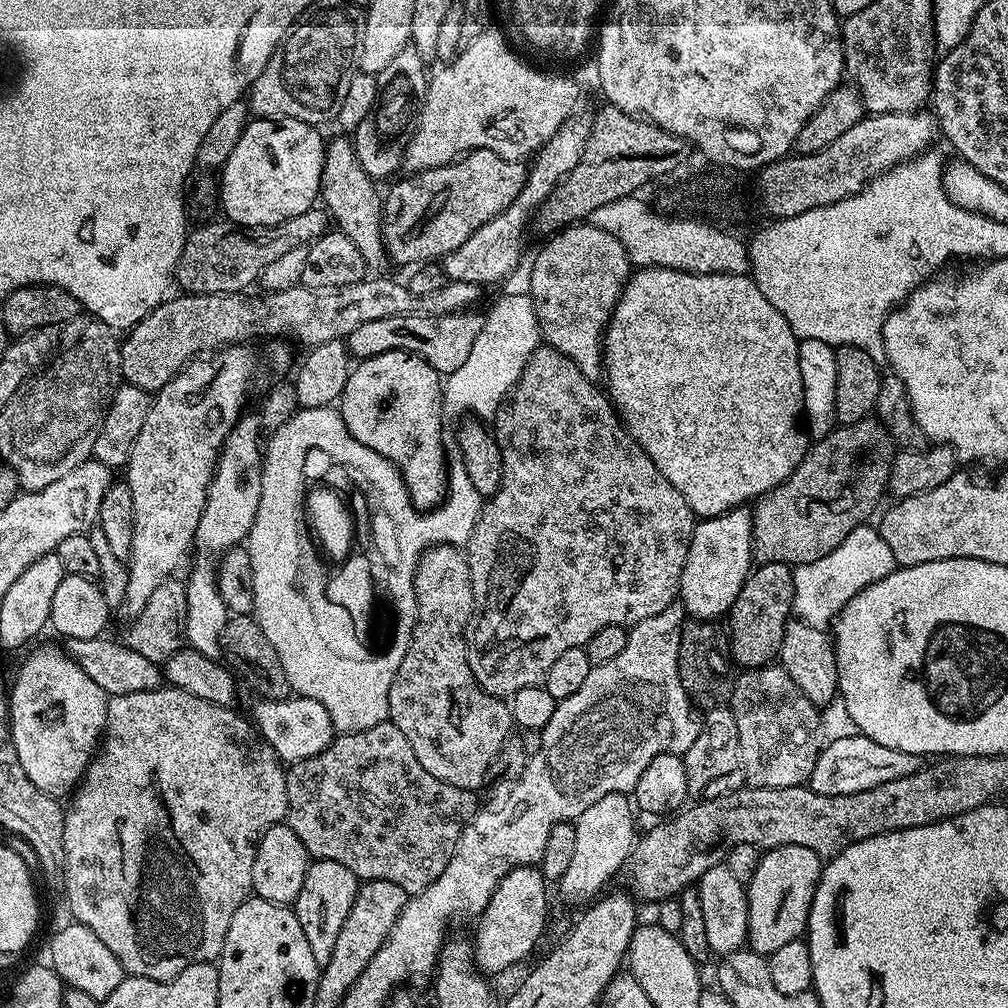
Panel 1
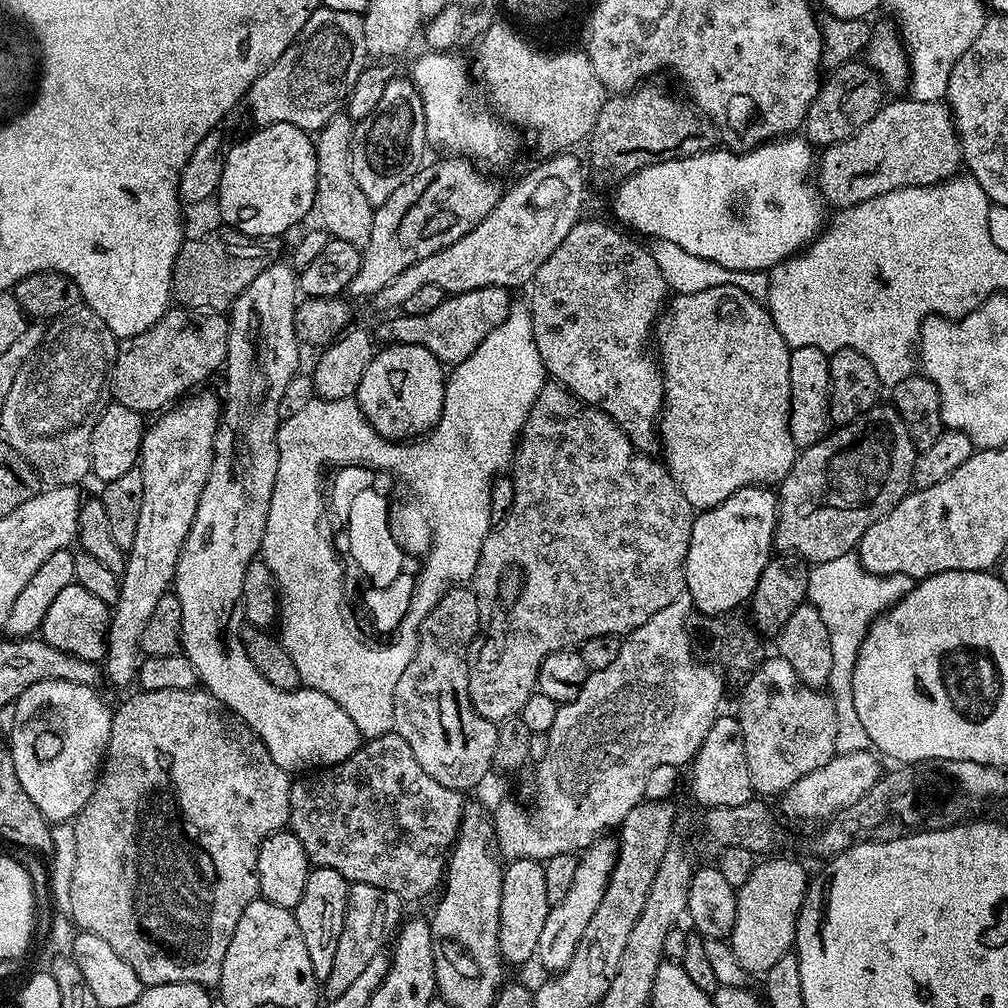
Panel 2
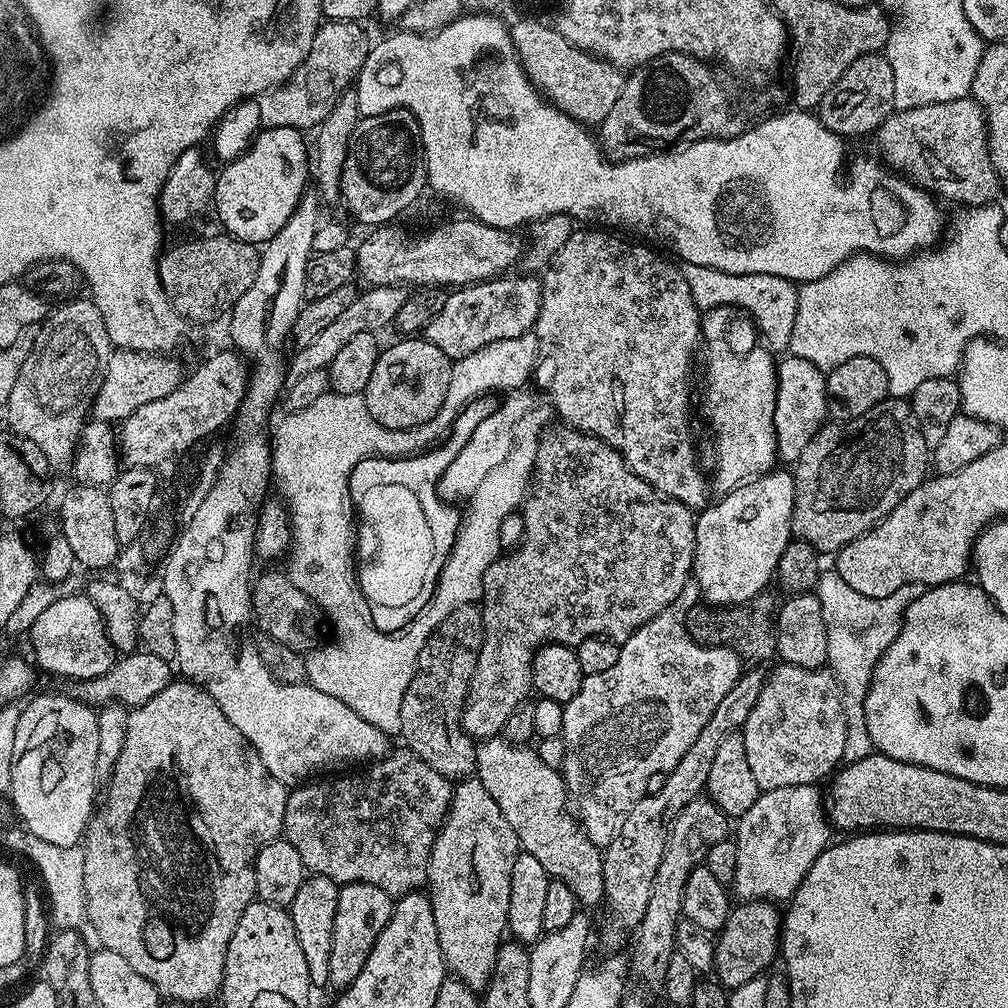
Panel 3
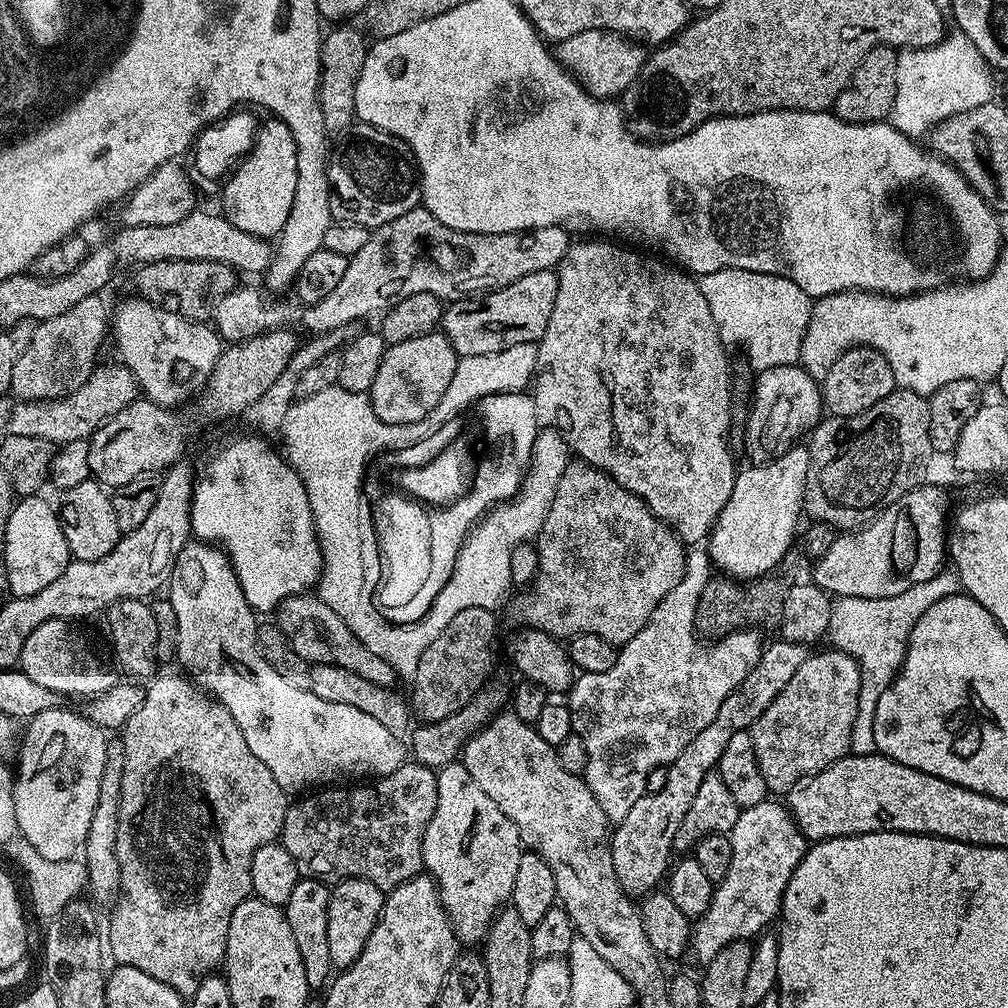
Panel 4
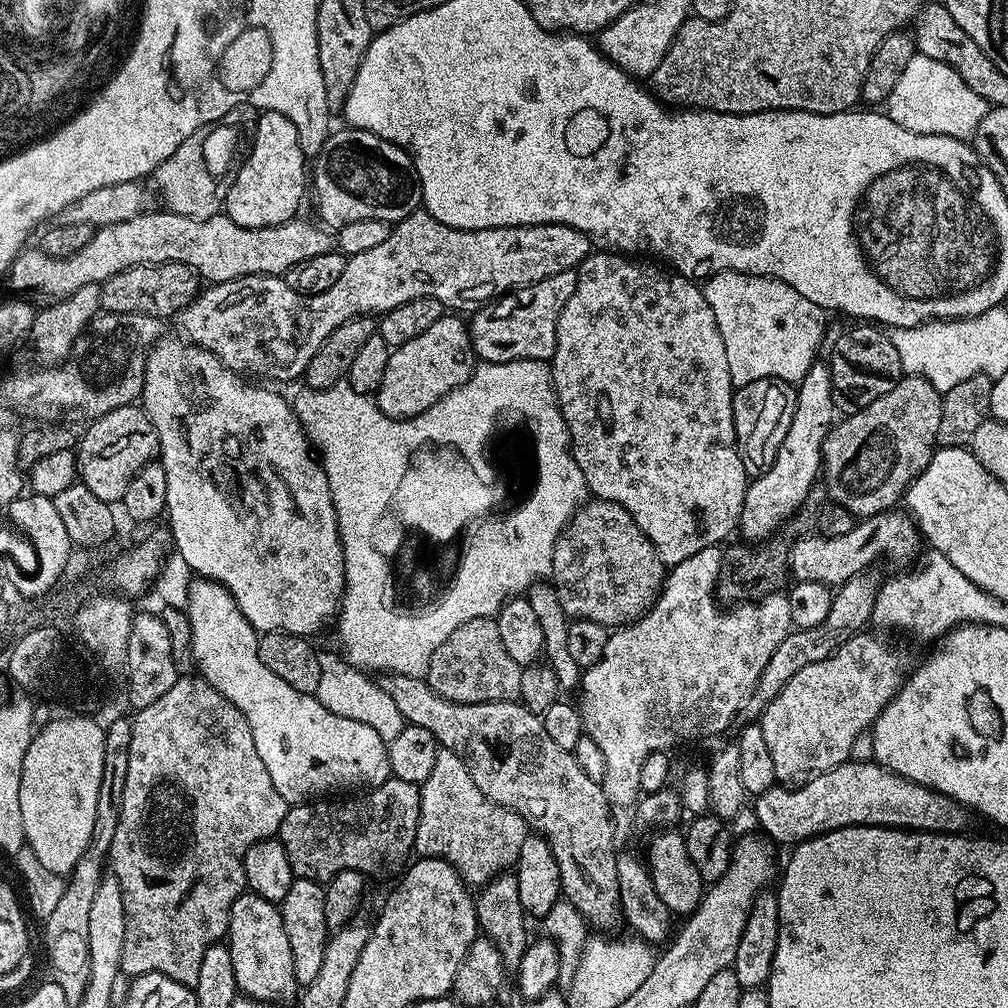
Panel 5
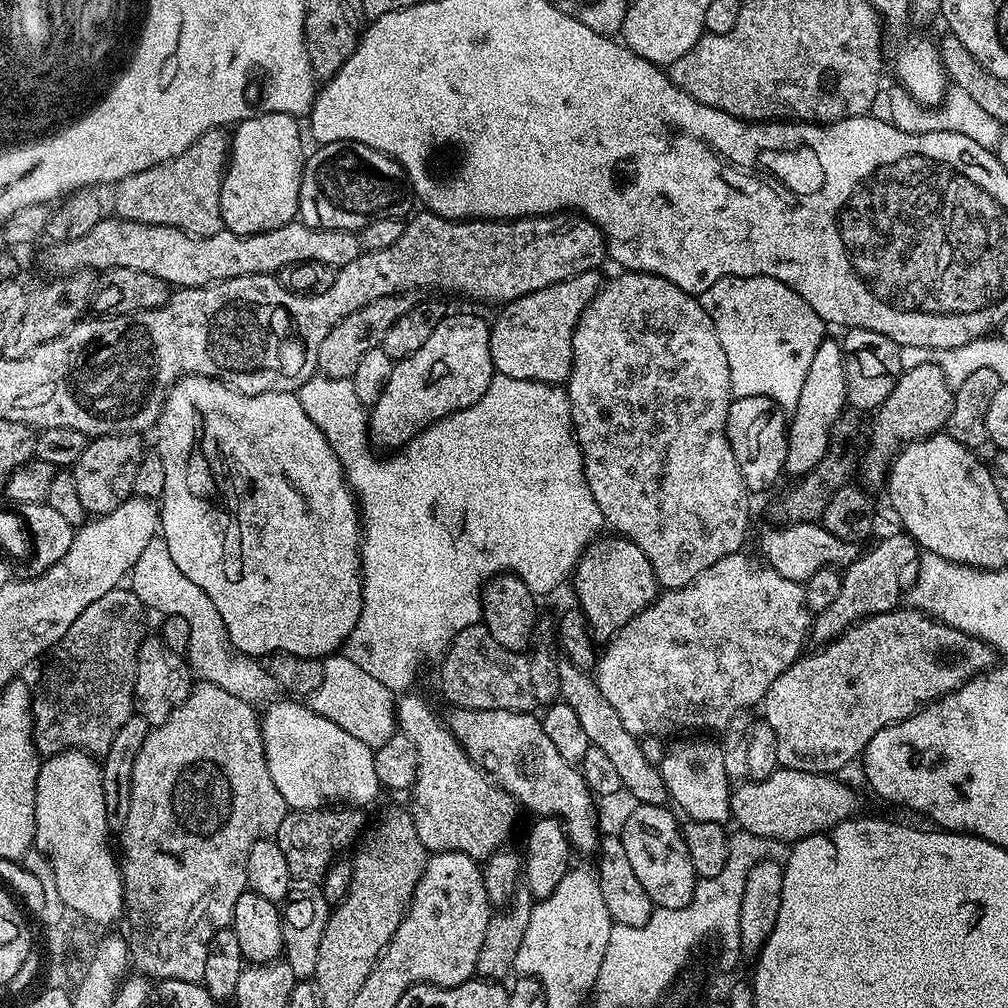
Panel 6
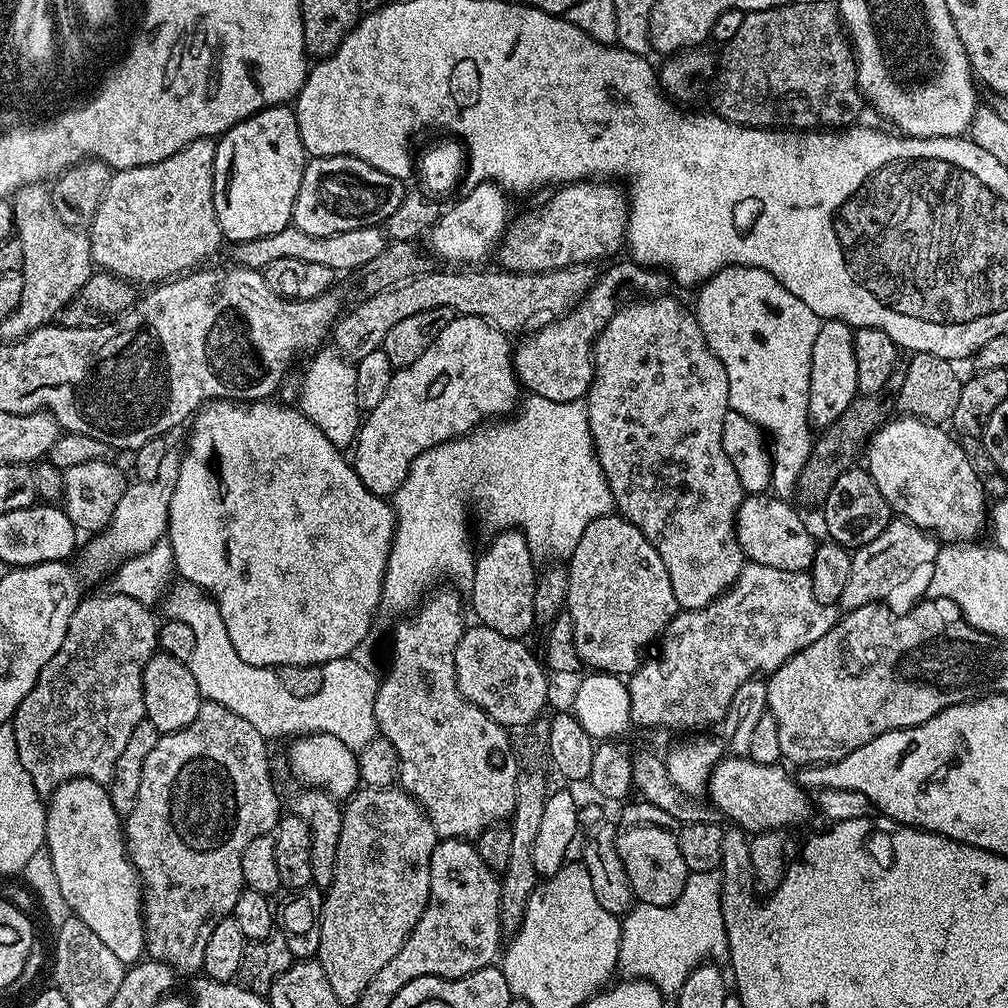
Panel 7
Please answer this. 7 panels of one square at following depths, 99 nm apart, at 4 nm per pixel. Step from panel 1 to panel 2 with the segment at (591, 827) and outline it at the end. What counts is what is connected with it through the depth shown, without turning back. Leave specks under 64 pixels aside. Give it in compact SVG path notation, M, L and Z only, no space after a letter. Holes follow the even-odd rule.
M608 834L601 835L588 845L583 855L577 859L574 882L566 898L548 909L546 926L542 926L542 935L538 937L536 947L538 961L548 974L562 972L567 968L570 958L574 958L574 950L578 950L578 942L582 942L582 934L586 934L586 925L590 923L590 918L594 918L594 910L598 910L598 902L602 902L602 894L606 894L610 874L616 865L618 847L617 841L610 837Z

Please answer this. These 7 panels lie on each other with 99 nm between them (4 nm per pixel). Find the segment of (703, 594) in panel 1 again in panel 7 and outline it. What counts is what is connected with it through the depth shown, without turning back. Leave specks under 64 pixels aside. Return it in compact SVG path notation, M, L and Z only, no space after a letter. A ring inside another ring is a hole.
M841 320L821 323L810 354L810 406L808 418L823 430L836 421L858 395L858 365L854 363L854 329Z

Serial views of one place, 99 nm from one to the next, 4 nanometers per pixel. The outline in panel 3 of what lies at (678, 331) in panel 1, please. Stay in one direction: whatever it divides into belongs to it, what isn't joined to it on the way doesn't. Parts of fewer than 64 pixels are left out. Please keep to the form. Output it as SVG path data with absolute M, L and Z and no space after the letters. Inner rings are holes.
M718 306L709 308L702 316L702 336L706 341L706 352L708 348L708 393L704 400L712 411L712 440L716 443L716 469L710 472L710 488L713 493L723 494L733 492L739 484L747 480L753 480L756 476L764 476L767 472L777 467L778 457L776 454L776 435L774 434L774 402L776 401L776 365L773 353L762 343L762 337L756 327L756 321L742 308L731 308L730 306Z

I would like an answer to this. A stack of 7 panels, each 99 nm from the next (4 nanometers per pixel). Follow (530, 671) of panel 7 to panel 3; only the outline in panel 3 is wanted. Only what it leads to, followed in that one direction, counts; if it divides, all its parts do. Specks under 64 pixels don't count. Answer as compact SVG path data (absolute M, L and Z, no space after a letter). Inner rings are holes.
M476 604L458 606L436 627L420 651L420 662L416 673L402 698L402 730L400 736L407 747L422 762L426 762L438 774L449 778L468 778L476 770L476 749L473 737L467 736L460 727L460 713L464 710L464 699L470 686L470 678L476 669L476 659L484 637L484 614Z

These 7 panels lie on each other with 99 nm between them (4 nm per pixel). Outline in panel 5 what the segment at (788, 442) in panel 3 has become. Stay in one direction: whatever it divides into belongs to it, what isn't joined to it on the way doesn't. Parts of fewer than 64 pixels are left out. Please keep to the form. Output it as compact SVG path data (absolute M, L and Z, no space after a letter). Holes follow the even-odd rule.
M774 378L742 384L732 393L732 409L738 454L749 477L758 477L772 465L778 446L782 446L782 438L786 438L786 430L790 430L796 409L796 388Z

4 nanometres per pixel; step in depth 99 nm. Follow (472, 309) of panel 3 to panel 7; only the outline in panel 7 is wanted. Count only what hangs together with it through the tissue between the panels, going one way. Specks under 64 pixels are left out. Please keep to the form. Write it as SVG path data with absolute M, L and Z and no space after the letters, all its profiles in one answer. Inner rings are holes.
M635 262L627 263L616 264L613 268L606 269L599 278L593 280L588 293L583 296L576 307L571 308L564 316L558 317L553 324L547 324L545 328L538 328L527 333L521 339L524 341L515 345L512 364L516 367L516 379L531 395L550 398L550 402L583 401L588 395L588 387L592 385L592 345L599 338L606 322L610 322L616 309L621 307L622 301L628 302L639 296L651 298L669 291L670 280L663 271L641 266Z

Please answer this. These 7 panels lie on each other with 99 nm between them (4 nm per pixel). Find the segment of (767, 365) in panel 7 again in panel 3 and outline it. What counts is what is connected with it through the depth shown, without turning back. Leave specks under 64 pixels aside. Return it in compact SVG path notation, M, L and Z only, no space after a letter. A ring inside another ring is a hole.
M684 264L682 271L686 278L686 286L690 286L690 294L694 294L697 308L742 308L756 321L763 343L773 353L780 354L787 349L790 334L794 330L794 314L798 312L798 288L793 281L778 278L774 274L726 274L710 266L693 264Z

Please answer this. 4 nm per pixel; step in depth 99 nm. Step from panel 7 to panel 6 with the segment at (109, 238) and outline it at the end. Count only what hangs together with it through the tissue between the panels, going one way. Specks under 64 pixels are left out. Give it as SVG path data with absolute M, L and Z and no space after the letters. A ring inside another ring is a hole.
M224 128L206 130L182 154L119 181L114 188L115 215L139 224L170 226L190 236L209 236L221 231L220 191L229 155L229 133Z

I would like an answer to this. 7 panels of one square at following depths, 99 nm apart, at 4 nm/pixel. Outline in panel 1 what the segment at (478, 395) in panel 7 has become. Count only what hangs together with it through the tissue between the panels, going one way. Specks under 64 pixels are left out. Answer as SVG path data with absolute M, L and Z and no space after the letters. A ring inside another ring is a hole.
M383 352L377 356L363 357L348 376L338 401L338 411L353 438L362 442L362 446L370 446L370 450L382 454L382 458L400 469L407 481L412 505L421 510L431 510L445 499L446 484L442 477L446 464L444 468L444 440L440 437L442 376L434 370L434 366L409 352Z

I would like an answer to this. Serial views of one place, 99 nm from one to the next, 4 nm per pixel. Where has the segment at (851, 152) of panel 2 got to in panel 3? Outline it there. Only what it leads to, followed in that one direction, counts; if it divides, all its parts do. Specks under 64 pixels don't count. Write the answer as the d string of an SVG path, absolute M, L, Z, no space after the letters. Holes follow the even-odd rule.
M964 96L894 111L874 133L875 151L892 171L911 180L917 188L924 188L941 201L953 200L960 204L956 206L977 208L993 203L1002 189L990 162L984 112L975 100Z

